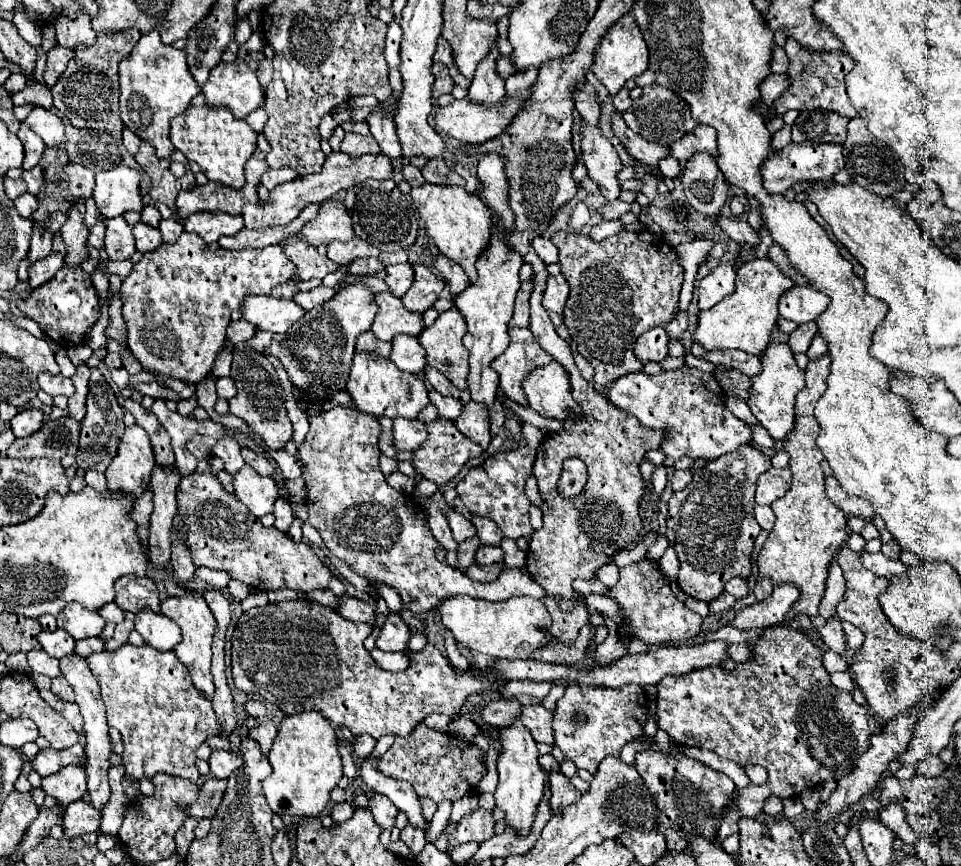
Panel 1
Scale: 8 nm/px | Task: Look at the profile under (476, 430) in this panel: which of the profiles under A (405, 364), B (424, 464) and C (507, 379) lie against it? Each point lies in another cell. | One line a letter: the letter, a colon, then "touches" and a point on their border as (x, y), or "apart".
A: apart
B: touches (467, 436)
C: apart

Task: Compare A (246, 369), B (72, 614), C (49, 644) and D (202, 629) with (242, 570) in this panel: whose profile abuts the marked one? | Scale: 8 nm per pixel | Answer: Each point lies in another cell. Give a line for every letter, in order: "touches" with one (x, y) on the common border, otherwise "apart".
A: apart
B: apart
C: apart
D: apart

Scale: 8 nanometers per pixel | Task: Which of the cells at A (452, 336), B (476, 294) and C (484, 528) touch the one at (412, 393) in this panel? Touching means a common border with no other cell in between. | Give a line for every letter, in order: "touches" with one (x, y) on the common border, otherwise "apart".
A: apart
B: apart
C: apart

